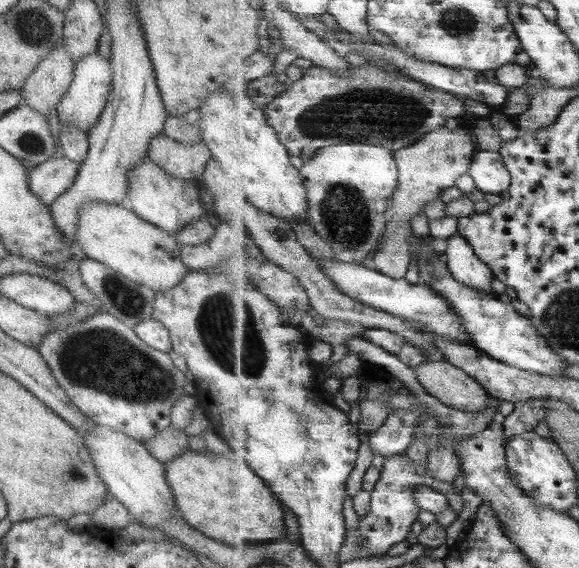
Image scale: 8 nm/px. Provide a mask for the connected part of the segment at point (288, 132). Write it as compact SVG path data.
M319 66L309 68L303 79L289 85L277 99L274 99L264 108L267 121L275 129L280 142L285 145L291 156L301 158L304 163L309 161L315 153L323 147L331 147L347 141L365 142L377 147L385 147L391 151L399 151L410 147L424 135L445 127L449 117L458 120L469 119L463 103L455 94L441 89L425 88L415 79L403 80L384 71L381 67L353 66L346 75L335 75Z

